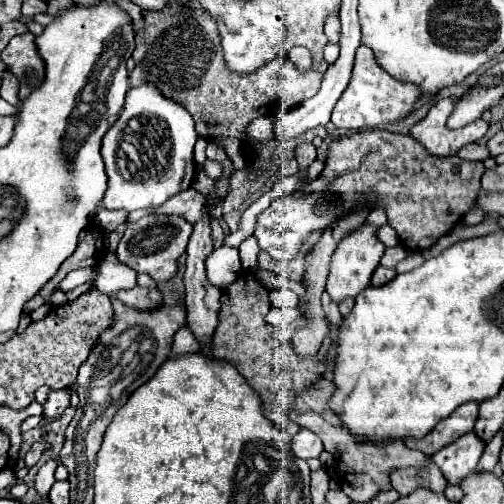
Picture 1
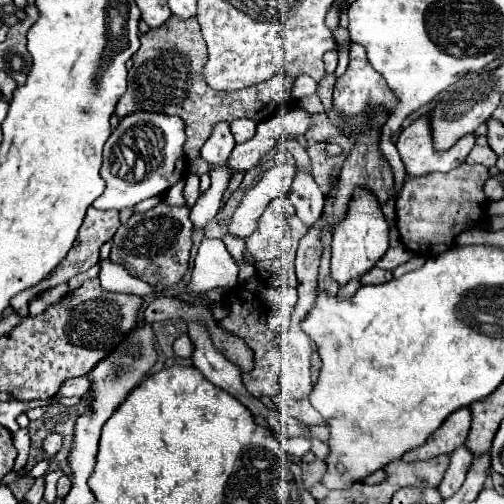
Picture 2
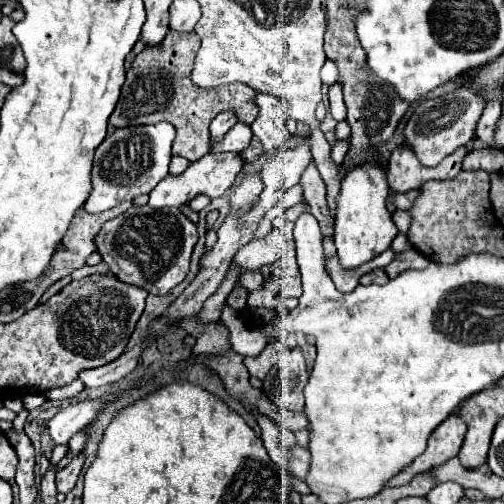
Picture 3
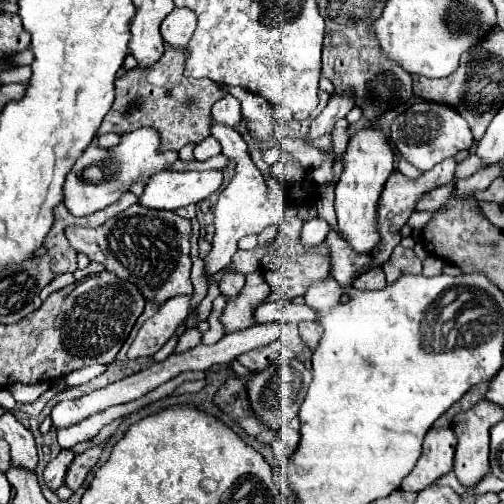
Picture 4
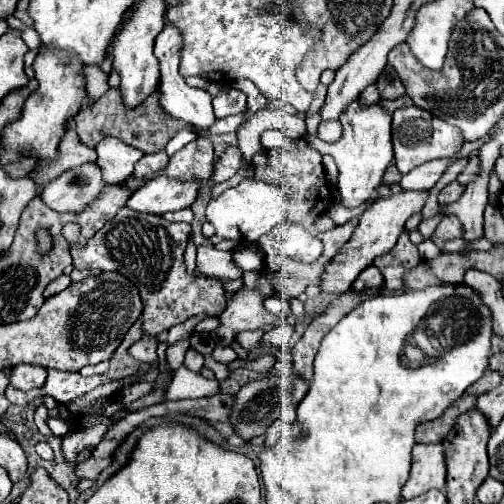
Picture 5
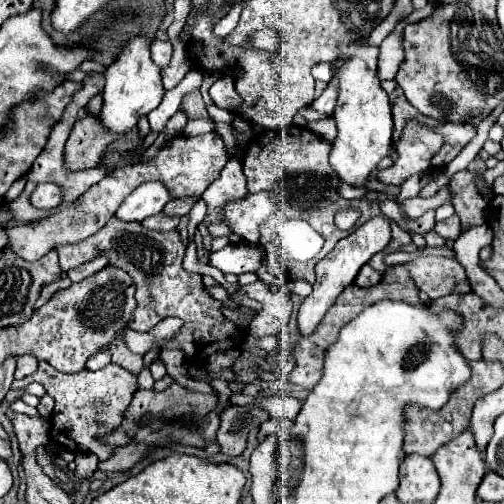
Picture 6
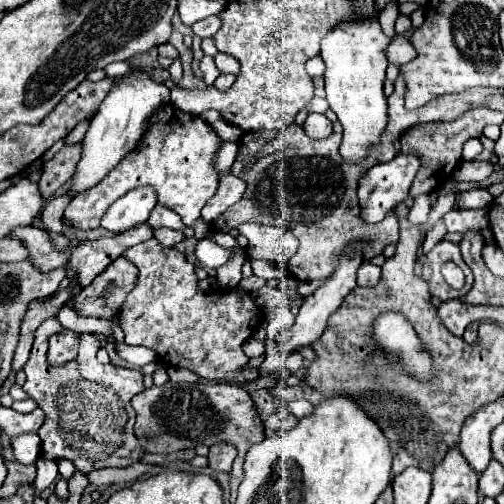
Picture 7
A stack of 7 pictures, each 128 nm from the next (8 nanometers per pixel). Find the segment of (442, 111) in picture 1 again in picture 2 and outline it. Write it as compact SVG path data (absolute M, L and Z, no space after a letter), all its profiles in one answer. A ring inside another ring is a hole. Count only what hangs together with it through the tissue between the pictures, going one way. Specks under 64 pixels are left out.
M420 118L402 130L396 148L408 176L450 172L466 160L474 146L474 136L468 134L462 140L458 140L448 152L432 152L430 136L432 132L428 132L428 118Z

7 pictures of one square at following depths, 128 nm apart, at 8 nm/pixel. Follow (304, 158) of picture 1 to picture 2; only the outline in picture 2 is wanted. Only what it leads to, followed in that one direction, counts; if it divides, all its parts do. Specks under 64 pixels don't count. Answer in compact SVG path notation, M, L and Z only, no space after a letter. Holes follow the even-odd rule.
M298 172L288 198L292 200L296 208L296 216L302 220L302 224L308 230L314 228L324 208L324 194L318 190L314 178L306 172Z

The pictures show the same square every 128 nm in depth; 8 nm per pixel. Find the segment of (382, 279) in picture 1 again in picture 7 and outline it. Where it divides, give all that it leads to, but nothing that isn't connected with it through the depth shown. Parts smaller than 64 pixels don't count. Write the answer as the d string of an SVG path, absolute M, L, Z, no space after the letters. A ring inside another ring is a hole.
M362 264L358 268L358 286L376 286L380 280L380 266L374 264Z

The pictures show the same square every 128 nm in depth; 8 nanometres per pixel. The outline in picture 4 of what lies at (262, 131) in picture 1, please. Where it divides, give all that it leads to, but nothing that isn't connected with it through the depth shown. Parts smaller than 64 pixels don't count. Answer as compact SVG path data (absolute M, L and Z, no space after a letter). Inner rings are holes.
M208 136L208 138L202 140L200 144L196 144L196 148L194 148L194 158L196 158L196 160L208 160L208 158L220 154L220 152L222 152L220 144L218 144L212 136Z

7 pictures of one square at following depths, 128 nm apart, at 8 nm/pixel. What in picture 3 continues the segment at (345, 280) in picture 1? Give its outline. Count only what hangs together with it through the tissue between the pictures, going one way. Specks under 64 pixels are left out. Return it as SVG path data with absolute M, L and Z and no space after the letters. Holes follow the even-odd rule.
M368 160L364 164L358 164L358 168L352 168L344 176L340 194L336 198L336 234L334 234L342 266L356 268L390 248L392 240L398 234L398 228L394 226L386 210L386 196L388 196L386 170L378 162Z

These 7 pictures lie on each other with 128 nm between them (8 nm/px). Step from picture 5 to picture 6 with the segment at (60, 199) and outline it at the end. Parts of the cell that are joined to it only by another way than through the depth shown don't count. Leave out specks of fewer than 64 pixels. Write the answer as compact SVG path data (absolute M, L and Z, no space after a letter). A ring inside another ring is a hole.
M38 184L30 194L30 204L38 210L52 210L60 204L60 188L56 184Z

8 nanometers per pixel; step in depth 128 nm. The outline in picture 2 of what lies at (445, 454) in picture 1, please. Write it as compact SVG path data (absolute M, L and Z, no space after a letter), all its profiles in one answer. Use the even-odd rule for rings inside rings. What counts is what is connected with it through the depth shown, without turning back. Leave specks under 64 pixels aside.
M460 446L460 448L456 448L456 452L450 454L450 468L448 468L448 474L444 476L442 484L438 486L442 500L450 498L450 496L462 486L464 476L466 476L466 470L468 470L468 466L472 464L472 460L474 460L474 456L468 452L466 446Z

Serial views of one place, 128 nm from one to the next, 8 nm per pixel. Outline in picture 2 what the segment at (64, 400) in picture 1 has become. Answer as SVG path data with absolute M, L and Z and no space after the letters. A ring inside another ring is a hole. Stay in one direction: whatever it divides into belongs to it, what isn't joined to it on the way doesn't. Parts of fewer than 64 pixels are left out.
M78 376L78 378L66 380L66 382L60 386L60 390L58 390L56 396L84 396L90 388L92 388L90 376Z

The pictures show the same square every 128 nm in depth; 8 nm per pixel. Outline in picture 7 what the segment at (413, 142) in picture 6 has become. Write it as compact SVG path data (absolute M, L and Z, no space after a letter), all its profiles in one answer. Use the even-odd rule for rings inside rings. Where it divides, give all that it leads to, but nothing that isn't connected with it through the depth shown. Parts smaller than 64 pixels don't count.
M396 156L390 162L384 164L376 164L372 166L358 182L358 204L360 204L360 216L366 224L376 224L380 220L384 220L384 216L394 210L404 198L408 198L408 190L410 184L418 172L420 162L416 160L416 156Z

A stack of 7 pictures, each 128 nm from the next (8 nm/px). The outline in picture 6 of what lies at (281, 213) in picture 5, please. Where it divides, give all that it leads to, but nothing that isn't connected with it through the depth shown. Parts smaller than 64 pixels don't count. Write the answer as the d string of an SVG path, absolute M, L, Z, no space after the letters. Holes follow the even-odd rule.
M260 192L256 196L246 196L242 200L230 202L224 206L226 224L232 228L234 234L242 236L250 244L258 244L260 238L260 224L266 222L276 210L276 202L268 192Z

